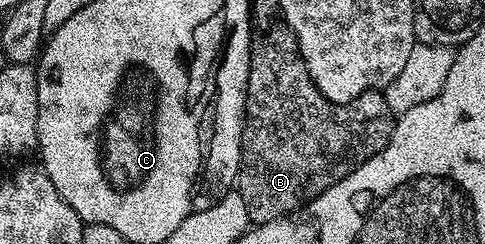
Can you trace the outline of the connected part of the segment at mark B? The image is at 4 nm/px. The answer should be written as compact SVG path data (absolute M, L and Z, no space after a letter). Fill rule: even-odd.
M287 26L277 27L268 29L265 53L258 60L256 57L251 68L245 123L241 130L241 162L235 185L243 202L247 202L250 221L257 226L305 207L310 200L350 176L356 168L363 166L363 162L386 148L395 123L395 113L387 106L385 93L381 90L364 92L346 104L331 102L315 86L297 48L295 34Z

